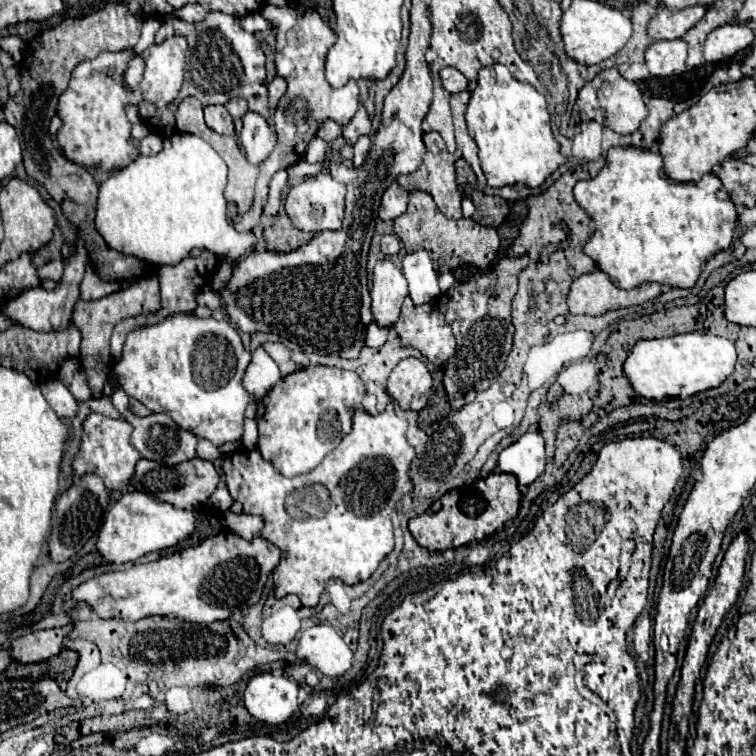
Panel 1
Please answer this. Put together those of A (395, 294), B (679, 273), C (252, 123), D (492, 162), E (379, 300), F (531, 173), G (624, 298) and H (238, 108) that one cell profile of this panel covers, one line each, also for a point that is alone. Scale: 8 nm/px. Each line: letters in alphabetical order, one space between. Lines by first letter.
A E
B
C
D F
G
H

